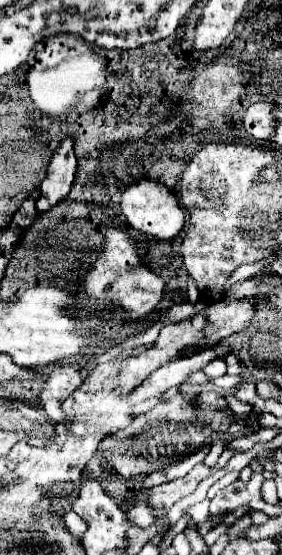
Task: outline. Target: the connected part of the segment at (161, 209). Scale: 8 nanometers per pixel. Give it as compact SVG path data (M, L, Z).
M140 179L140 181L134 181L132 185L128 185L124 191L122 191L122 203L120 203L120 209L128 221L130 227L146 233L146 235L152 235L160 241L166 241L166 239L174 239L186 225L186 215L176 199L176 195L164 187L164 185L158 185L150 179Z

